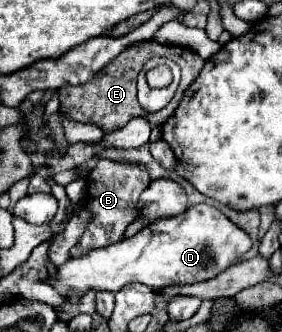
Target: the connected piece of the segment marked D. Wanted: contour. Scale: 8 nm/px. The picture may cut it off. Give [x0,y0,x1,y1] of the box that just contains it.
[47,205,249,299]

